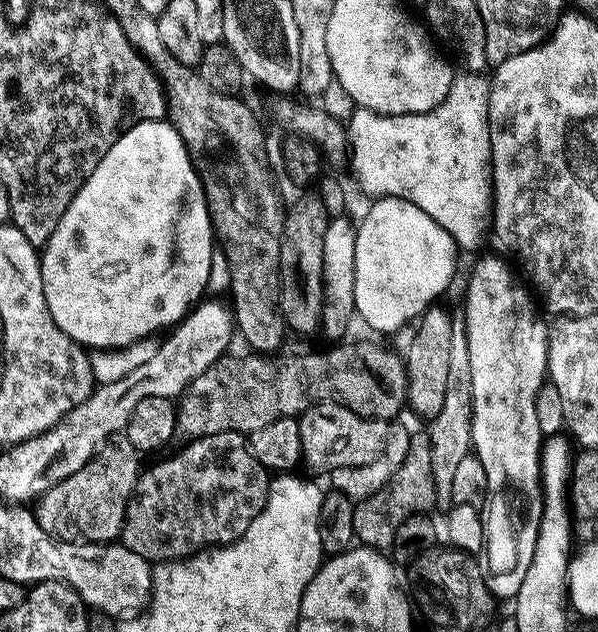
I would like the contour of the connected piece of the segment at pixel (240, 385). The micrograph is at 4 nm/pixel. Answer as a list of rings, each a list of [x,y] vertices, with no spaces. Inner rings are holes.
[[[341,340],[338,341],[336,344],[333,344],[333,347],[330,348],[329,351],[326,352],[326,354],[297,354],[294,356],[294,358],[281,358],[277,362],[277,366],[273,362],[273,360],[268,360],[266,357],[263,356],[249,356],[253,358],[232,358],[232,356],[226,356],[223,358],[220,358],[218,362],[215,364],[211,364],[211,368],[207,368],[207,372],[203,372],[203,376],[199,376],[196,378],[195,381],[192,382],[192,384],[189,385],[185,389],[184,394],[181,395],[179,399],[179,405],[177,406],[177,433],[176,437],[178,439],[185,438],[181,440],[192,440],[194,438],[204,438],[206,434],[218,434],[219,432],[227,432],[228,430],[236,430],[239,434],[244,434],[246,436],[253,433],[254,430],[258,430],[259,428],[264,428],[266,424],[271,424],[275,420],[279,420],[280,418],[297,418],[298,416],[305,413],[306,410],[309,409],[310,406],[313,405],[314,402],[338,402],[341,406],[346,406],[351,412],[355,412],[358,414],[360,418],[379,418],[382,420],[393,420],[393,417],[396,416],[397,413],[400,412],[401,409],[406,409],[407,406],[407,399],[409,396],[409,381],[407,380],[407,372],[405,371],[405,360],[404,357],[400,353],[396,354],[393,350],[388,350],[385,346],[380,346],[377,342],[349,342],[350,340]]]

